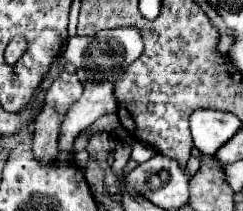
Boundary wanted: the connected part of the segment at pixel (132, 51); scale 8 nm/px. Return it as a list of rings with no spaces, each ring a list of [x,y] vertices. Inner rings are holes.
[[[136,26],[114,28],[114,30],[108,30],[108,32],[100,32],[94,38],[72,36],[68,40],[68,44],[64,48],[64,58],[70,60],[72,64],[76,64],[76,68],[78,68],[76,74],[84,84],[84,94],[80,96],[80,100],[76,100],[68,108],[68,112],[64,116],[64,122],[60,124],[60,136],[58,136],[58,150],[60,152],[70,152],[78,134],[82,130],[86,130],[96,118],[116,112],[116,96],[112,94],[114,82],[116,82],[118,74],[124,72],[126,66],[130,66],[142,54],[142,50],[144,50],[142,34]]]

